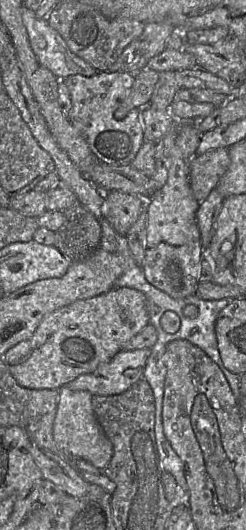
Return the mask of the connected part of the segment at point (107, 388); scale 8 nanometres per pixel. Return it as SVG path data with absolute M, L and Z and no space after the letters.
M150 349L121 350L92 373L79 375L68 383L72 390L84 390L92 395L118 395L143 377Z

